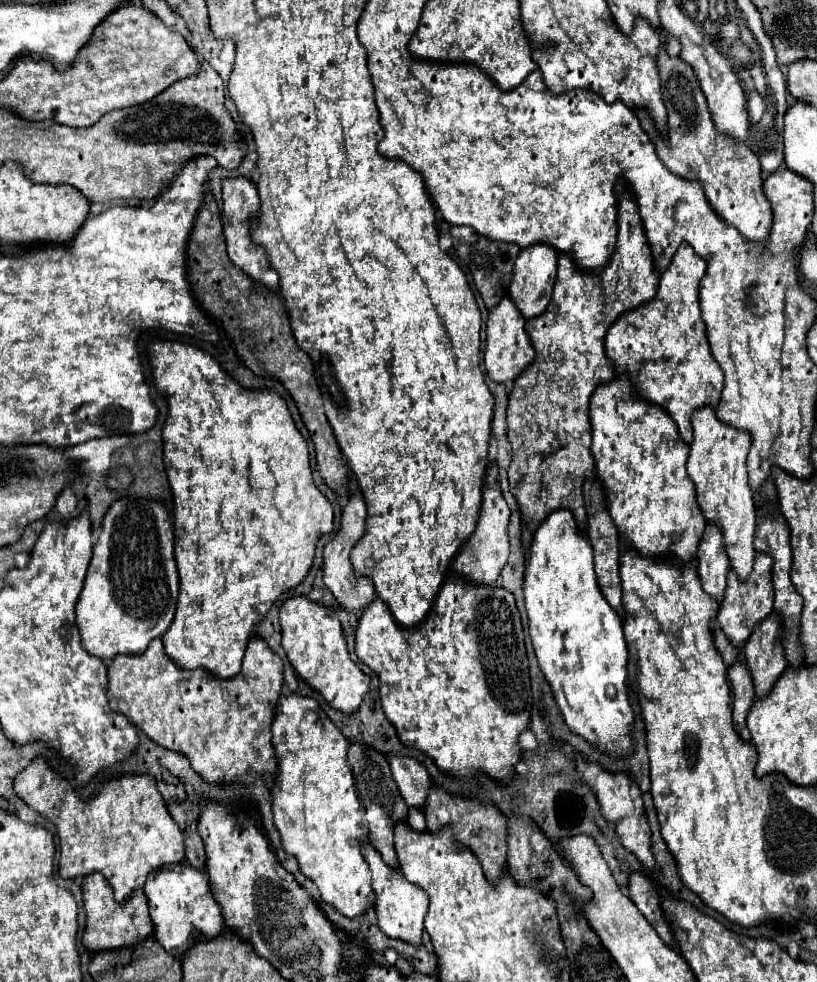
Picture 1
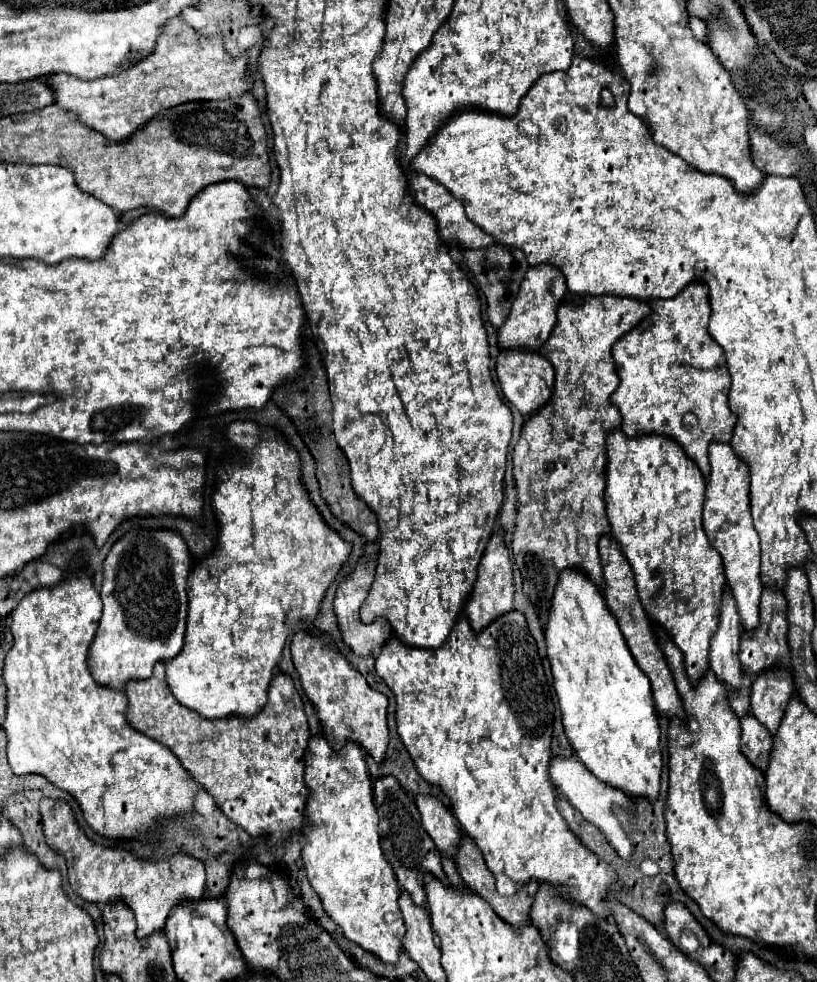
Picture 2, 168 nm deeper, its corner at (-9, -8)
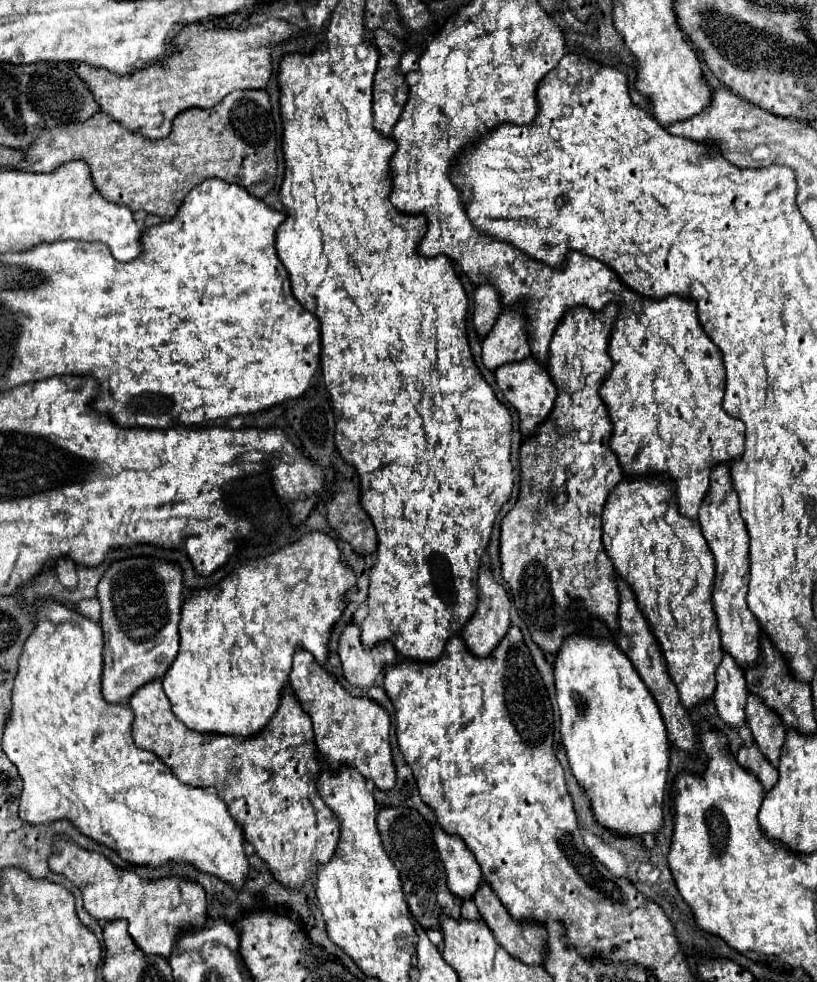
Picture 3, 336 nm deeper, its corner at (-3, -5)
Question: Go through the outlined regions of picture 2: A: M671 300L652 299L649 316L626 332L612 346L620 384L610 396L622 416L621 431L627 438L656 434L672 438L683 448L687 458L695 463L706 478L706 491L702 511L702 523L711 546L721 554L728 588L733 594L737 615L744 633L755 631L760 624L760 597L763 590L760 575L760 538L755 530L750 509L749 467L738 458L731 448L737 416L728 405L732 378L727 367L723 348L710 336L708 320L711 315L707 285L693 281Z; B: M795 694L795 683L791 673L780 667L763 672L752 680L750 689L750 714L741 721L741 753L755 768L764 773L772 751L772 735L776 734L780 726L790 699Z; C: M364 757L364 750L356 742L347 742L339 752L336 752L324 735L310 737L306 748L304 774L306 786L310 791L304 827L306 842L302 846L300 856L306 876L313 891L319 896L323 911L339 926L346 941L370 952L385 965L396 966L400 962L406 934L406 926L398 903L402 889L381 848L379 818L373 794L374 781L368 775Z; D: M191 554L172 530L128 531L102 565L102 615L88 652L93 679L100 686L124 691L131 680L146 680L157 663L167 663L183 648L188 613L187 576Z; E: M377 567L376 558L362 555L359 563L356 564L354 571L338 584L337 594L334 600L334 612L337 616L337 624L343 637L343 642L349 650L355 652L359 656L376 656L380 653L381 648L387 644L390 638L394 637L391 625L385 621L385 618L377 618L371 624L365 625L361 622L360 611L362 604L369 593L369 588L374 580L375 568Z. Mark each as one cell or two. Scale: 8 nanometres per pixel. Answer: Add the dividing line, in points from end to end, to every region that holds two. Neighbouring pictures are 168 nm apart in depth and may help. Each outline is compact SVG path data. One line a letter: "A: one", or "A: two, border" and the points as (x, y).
A: two, border (729, 443), (714, 441), (708, 447), (709, 473), (706, 479)
B: two, border (750, 712), (761, 724), (772, 734)
C: one
D: one
E: one

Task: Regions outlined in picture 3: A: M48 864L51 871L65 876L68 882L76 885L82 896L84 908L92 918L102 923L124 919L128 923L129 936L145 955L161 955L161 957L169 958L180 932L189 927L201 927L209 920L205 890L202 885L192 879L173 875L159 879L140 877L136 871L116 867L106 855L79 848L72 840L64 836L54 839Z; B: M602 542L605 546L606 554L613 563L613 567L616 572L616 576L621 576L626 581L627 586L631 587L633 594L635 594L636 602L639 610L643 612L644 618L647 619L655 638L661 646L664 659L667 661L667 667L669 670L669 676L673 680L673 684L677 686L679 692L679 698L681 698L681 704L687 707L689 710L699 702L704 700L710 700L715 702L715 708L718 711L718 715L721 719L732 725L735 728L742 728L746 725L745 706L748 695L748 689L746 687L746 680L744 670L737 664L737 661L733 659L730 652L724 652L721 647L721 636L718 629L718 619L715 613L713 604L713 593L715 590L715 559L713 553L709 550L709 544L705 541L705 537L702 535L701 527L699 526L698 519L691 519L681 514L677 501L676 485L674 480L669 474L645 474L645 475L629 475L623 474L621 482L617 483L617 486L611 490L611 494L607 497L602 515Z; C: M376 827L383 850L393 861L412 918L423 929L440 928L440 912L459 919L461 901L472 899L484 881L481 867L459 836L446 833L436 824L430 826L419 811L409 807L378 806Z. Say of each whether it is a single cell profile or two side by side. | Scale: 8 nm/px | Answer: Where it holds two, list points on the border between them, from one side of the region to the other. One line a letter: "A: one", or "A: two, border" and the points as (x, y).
A: one
B: two, border (723, 651), (722, 657), (714, 671), (715, 685), (712, 698)
C: two, border (432, 826), (432, 838), (437, 849), (437, 856), (444, 870), (446, 886), (462, 899)

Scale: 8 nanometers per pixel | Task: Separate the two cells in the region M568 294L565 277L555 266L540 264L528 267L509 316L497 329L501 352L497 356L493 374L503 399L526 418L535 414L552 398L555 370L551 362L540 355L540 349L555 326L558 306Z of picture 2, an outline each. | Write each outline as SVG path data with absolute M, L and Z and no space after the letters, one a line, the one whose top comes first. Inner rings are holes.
M540 264L540 266L528 267L509 316L497 329L500 350L524 350L540 353L540 349L547 342L557 321L558 306L564 301L564 296L568 294L565 277L555 266Z
M505 350L497 356L494 371L495 380L503 399L512 407L517 408L524 417L531 417L550 401L555 382L555 370L549 360L540 353L524 350Z

